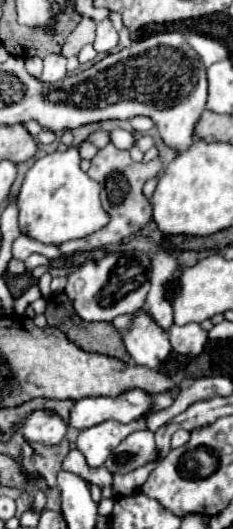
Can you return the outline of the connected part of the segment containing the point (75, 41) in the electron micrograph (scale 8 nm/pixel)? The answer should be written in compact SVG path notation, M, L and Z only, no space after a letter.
M84 17L84 19L78 23L78 27L68 35L68 39L66 39L64 47L62 47L62 55L64 55L64 57L78 55L78 51L80 51L84 45L88 45L88 43L94 41L94 33L96 33L96 23L94 23L92 19L86 19L86 17Z

